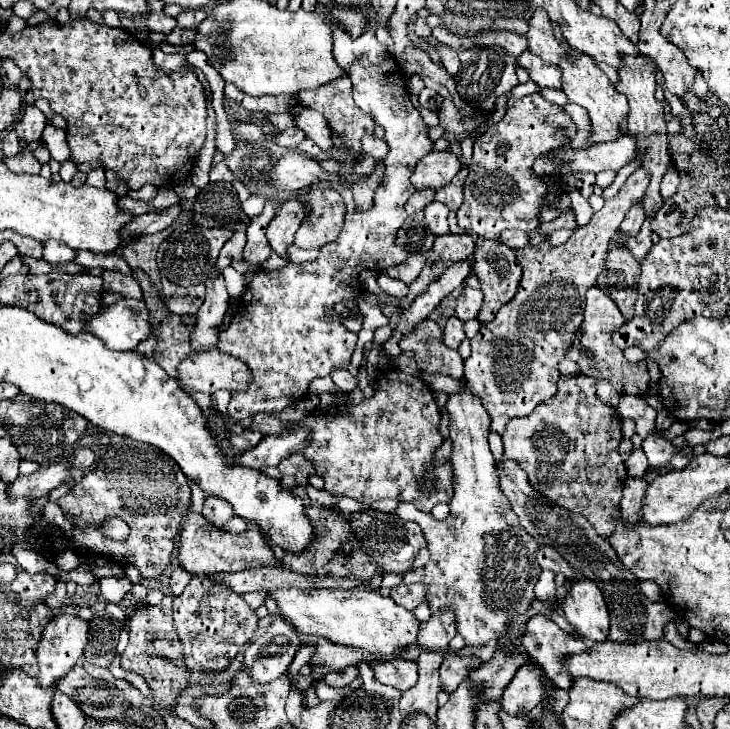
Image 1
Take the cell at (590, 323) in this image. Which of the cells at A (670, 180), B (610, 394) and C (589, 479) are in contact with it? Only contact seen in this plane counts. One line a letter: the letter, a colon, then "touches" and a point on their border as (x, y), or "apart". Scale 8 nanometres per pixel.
A: apart
B: touches (611, 385)
C: touches (589, 375)

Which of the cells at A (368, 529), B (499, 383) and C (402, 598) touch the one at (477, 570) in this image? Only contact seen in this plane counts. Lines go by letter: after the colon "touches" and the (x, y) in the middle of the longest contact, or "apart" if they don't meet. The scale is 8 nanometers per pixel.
A: touches (413, 522)
B: touches (481, 404)
C: touches (419, 582)

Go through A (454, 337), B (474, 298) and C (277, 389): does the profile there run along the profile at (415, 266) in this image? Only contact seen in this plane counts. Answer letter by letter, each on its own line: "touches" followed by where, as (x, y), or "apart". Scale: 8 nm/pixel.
A: apart
B: apart
C: touches (398, 264)

